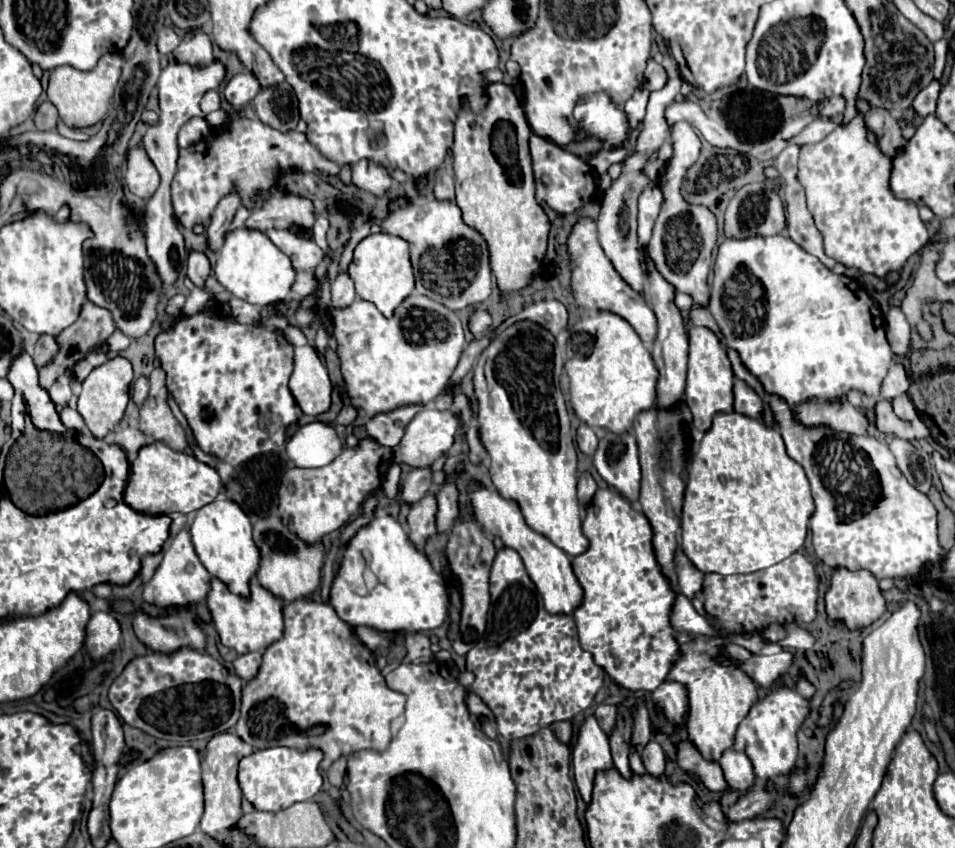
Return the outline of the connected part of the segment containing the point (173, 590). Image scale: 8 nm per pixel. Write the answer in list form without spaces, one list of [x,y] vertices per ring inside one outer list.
[[[182,530],[168,542],[164,558],[162,558],[160,566],[156,568],[152,580],[144,586],[142,596],[148,604],[154,604],[158,608],[170,608],[170,606],[184,608],[184,606],[190,606],[190,604],[198,604],[206,598],[208,582],[210,582],[210,574],[200,564],[200,558],[196,556],[196,552],[192,548],[192,540],[188,536],[188,530]]]

